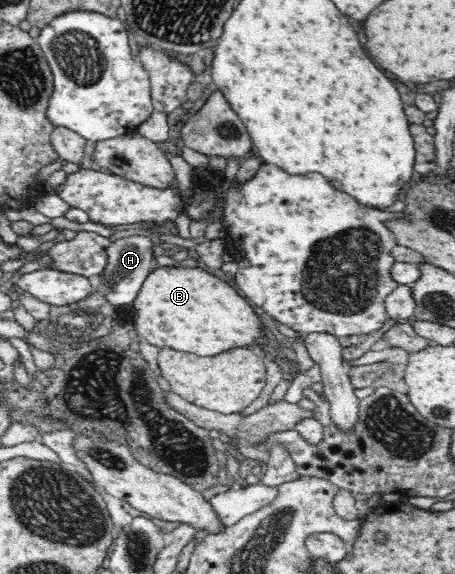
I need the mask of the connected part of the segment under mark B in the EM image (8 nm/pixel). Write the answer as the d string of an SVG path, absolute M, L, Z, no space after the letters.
M160 267L150 272L144 280L136 299L133 302L137 334L147 343L161 348L171 348L201 357L213 357L223 354L231 348L247 348L266 344L264 332L267 327L261 317L255 313L252 303L241 297L239 292L227 281L209 273L201 267Z

